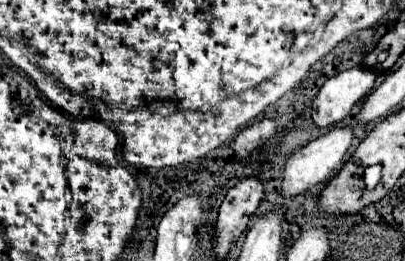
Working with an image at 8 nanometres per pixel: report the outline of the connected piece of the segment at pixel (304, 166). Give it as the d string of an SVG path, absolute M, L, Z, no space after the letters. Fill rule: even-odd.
M337 127L337 129L331 129L327 135L321 135L315 141L307 143L299 151L295 151L291 157L287 157L283 167L283 183L281 183L283 199L297 197L309 187L317 183L325 183L329 179L329 173L341 165L341 159L351 147L351 141L353 141L353 127Z

